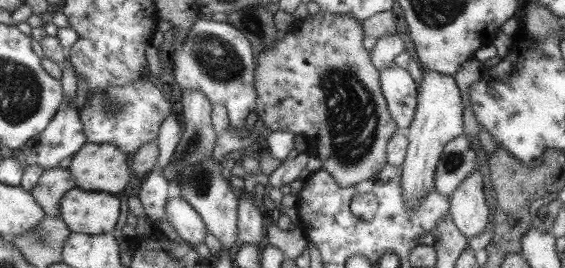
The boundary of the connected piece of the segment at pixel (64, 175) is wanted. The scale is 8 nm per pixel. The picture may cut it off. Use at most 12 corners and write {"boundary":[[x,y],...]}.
{"boundary":[[68,165],[46,170],[32,192],[48,216],[62,216],[65,194],[78,187]]}

